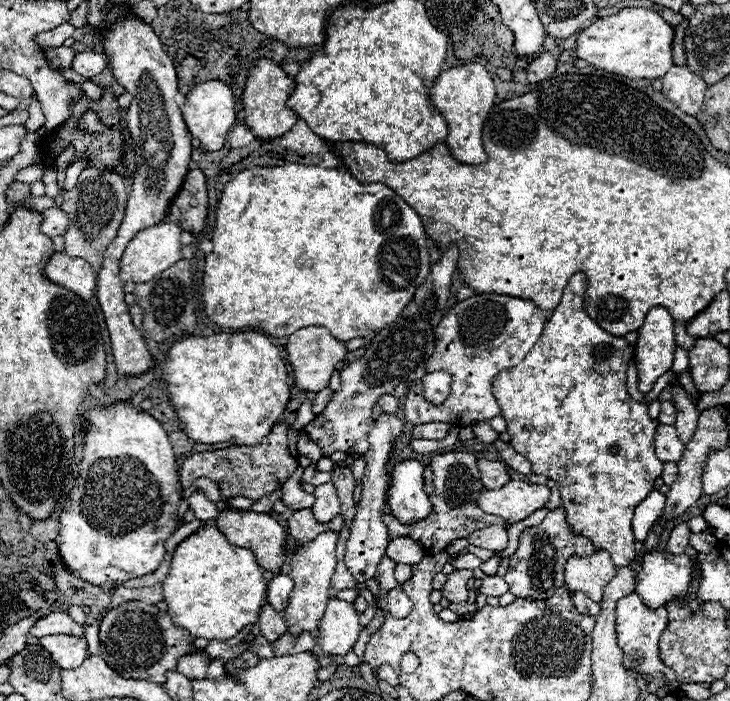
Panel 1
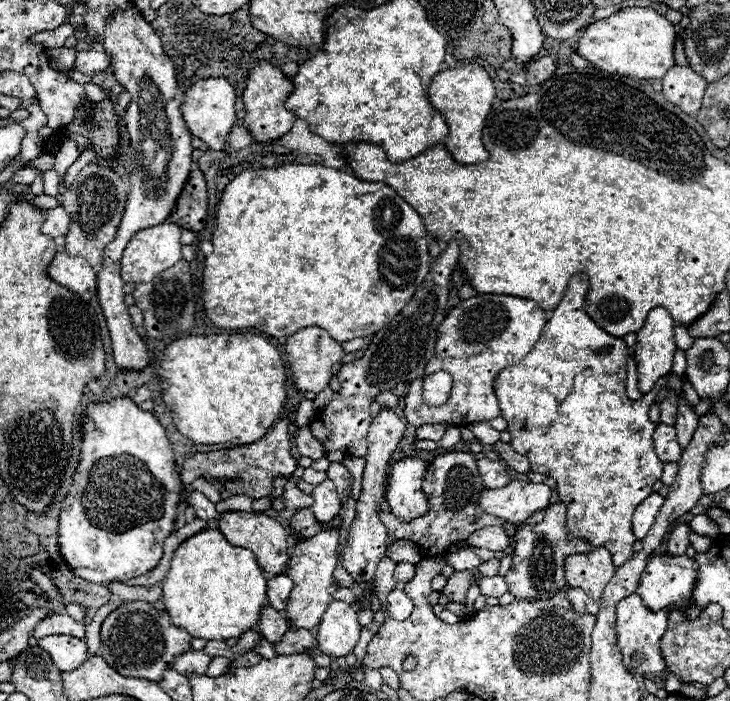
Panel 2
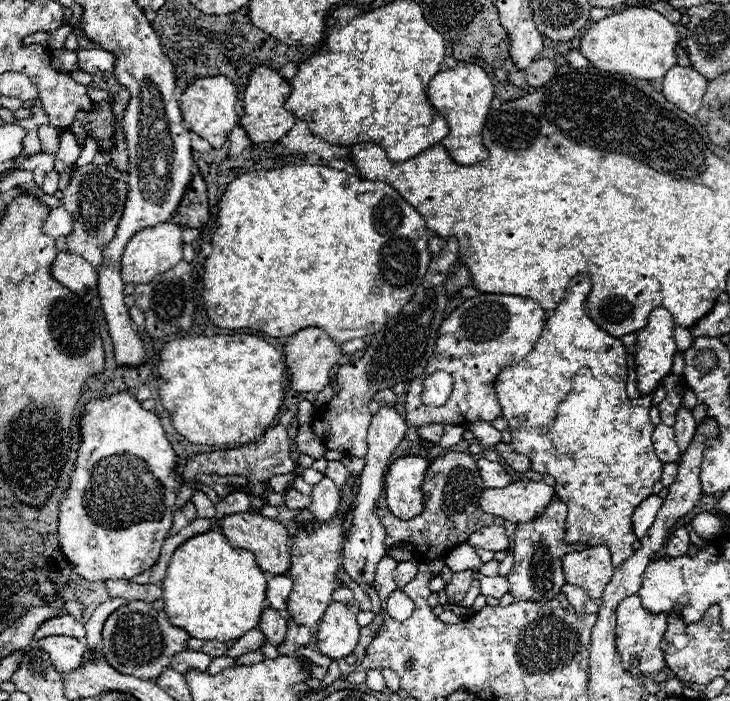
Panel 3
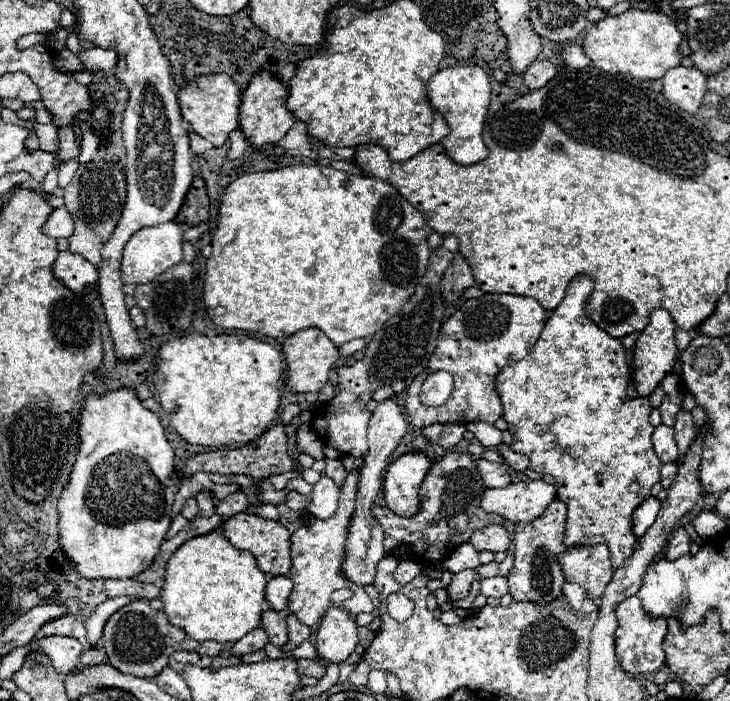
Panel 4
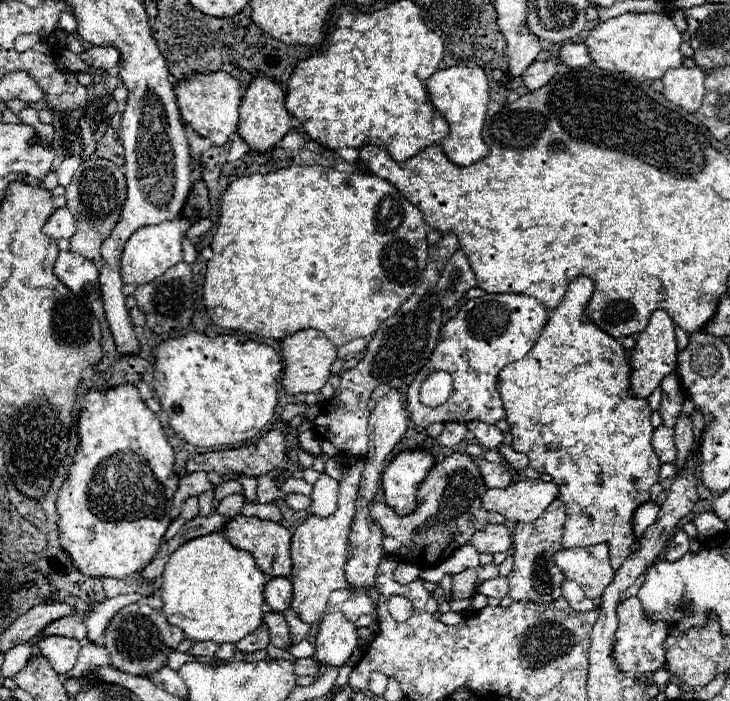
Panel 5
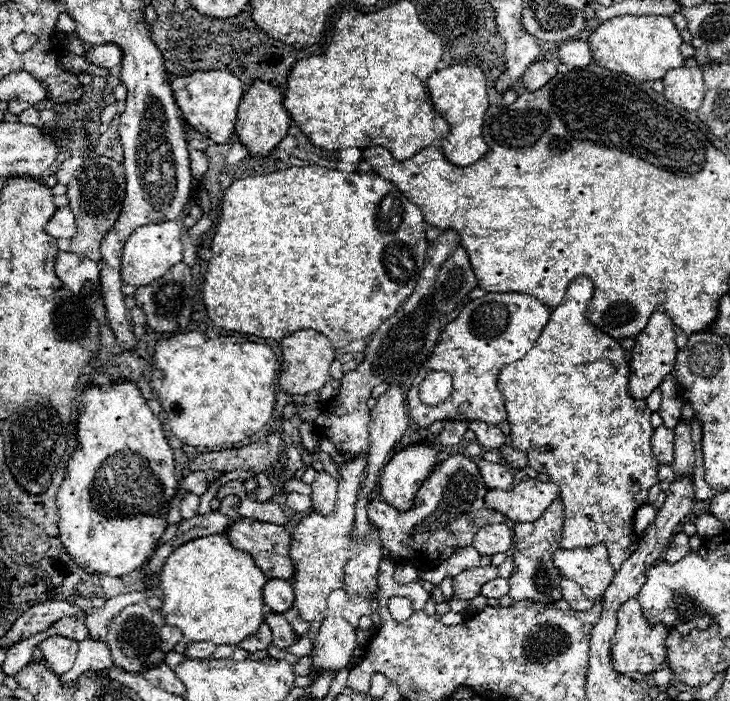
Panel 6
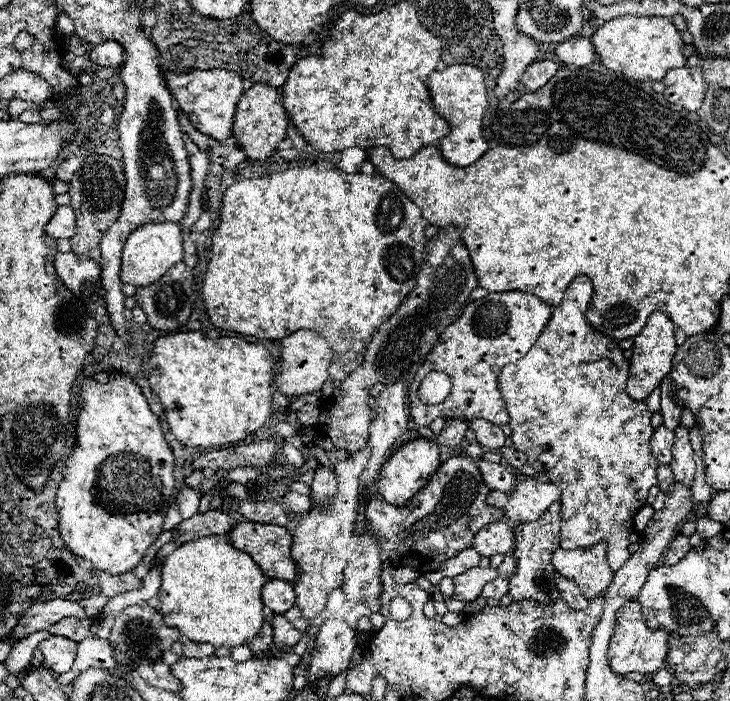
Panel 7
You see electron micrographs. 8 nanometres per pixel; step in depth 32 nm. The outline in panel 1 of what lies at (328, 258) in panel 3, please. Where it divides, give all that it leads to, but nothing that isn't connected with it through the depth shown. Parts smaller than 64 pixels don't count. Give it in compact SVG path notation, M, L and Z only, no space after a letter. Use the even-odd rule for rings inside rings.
M286 164L286 166L270 166L270 168L252 168L240 172L234 180L224 186L222 198L216 210L216 228L212 234L214 250L204 260L204 278L202 278L202 302L206 316L222 326L222 328L260 328L270 336L282 338L290 336L306 326L324 326L336 340L348 342L352 338L364 338L374 334L394 322L406 304L412 300L416 288L426 280L430 272L430 236L424 232L424 224L420 216L386 184L360 184L350 172L322 166L304 166L304 164Z

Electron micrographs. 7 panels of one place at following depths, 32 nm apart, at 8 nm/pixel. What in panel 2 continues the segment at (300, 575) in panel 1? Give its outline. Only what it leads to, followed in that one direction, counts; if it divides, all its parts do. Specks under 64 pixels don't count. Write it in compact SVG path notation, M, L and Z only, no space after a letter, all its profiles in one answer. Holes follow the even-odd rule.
M328 526L320 530L312 538L298 538L290 552L290 568L288 576L294 580L294 588L288 598L286 606L286 618L294 628L306 628L312 630L322 620L326 606L332 602L334 586L334 570L338 566L338 542L340 542L340 528Z

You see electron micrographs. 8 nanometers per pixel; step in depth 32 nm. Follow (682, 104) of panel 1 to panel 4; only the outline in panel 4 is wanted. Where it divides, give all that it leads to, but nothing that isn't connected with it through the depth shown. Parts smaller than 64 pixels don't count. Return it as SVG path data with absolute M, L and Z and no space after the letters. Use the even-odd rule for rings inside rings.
M676 66L670 68L664 78L664 98L674 106L686 110L688 114L696 114L700 102L706 94L706 76L698 68Z

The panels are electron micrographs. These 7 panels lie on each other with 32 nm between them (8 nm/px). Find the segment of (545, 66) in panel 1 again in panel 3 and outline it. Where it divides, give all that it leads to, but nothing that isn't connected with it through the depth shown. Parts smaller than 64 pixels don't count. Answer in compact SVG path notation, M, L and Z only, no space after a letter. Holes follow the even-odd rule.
M548 58L542 60L534 60L528 68L526 68L526 84L532 88L540 88L544 86L552 76L556 74L556 64Z

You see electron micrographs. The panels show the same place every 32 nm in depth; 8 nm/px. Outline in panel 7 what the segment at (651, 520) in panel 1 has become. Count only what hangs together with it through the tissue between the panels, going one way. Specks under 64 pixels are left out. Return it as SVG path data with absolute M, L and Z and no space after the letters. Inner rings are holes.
M650 506L640 508L634 516L634 530L638 533L642 532L646 528L646 524L652 520L652 516L654 516L654 510Z

